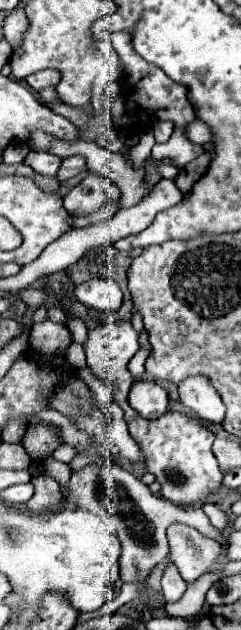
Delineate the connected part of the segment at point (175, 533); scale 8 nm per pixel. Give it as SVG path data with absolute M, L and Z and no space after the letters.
M173 524L169 528L169 558L179 568L181 578L193 584L225 556L225 546L199 534L187 524Z

